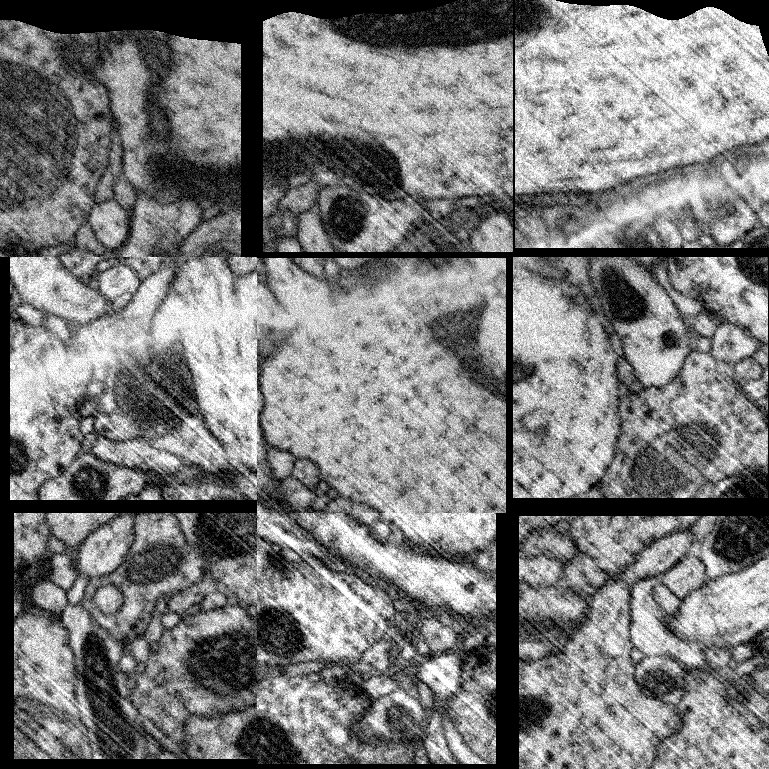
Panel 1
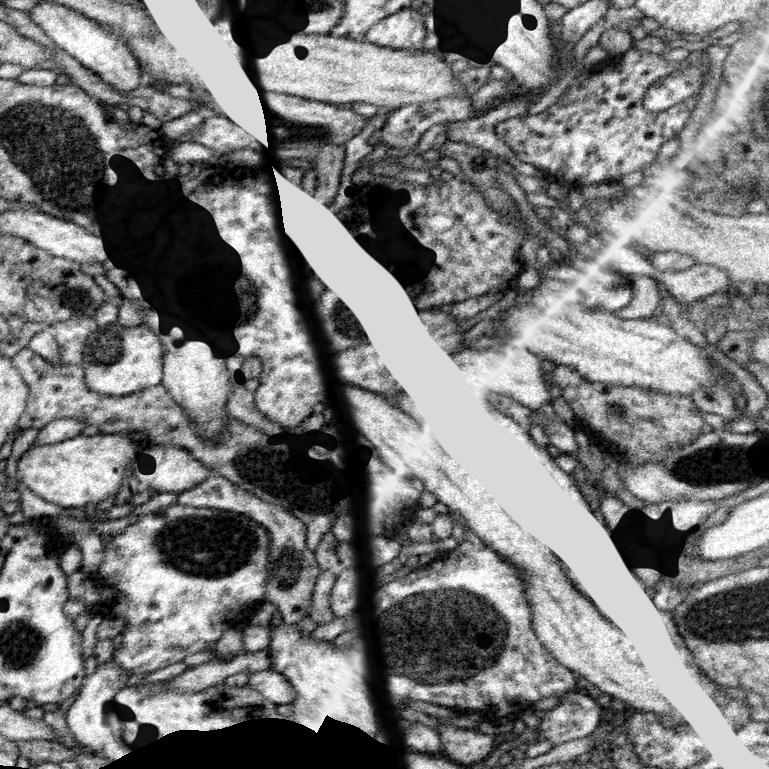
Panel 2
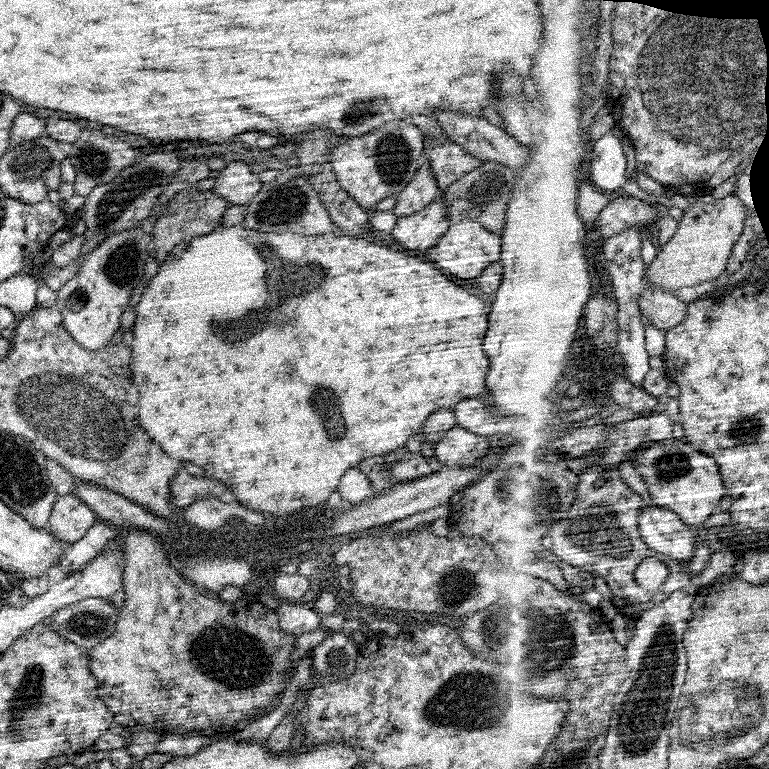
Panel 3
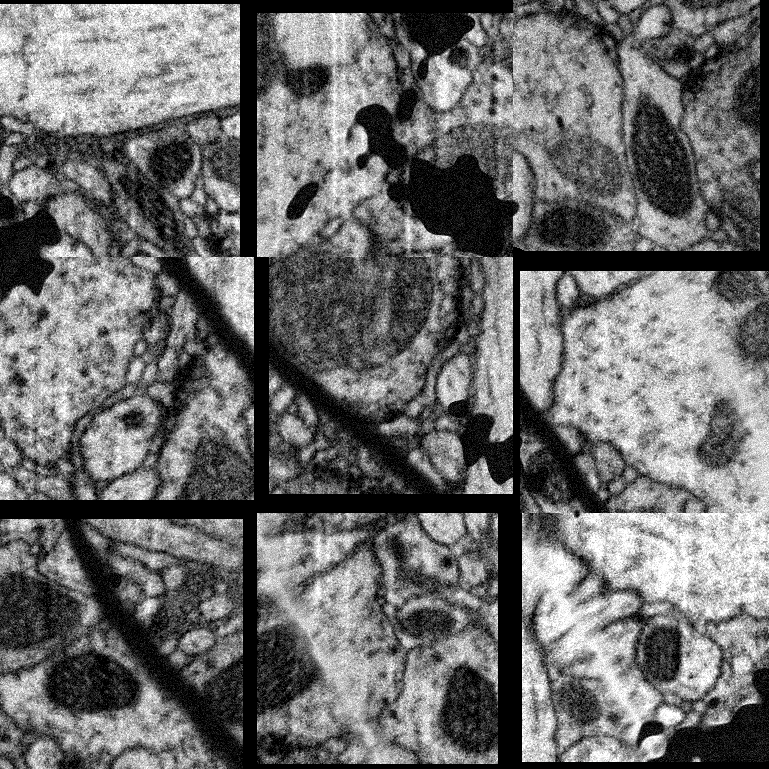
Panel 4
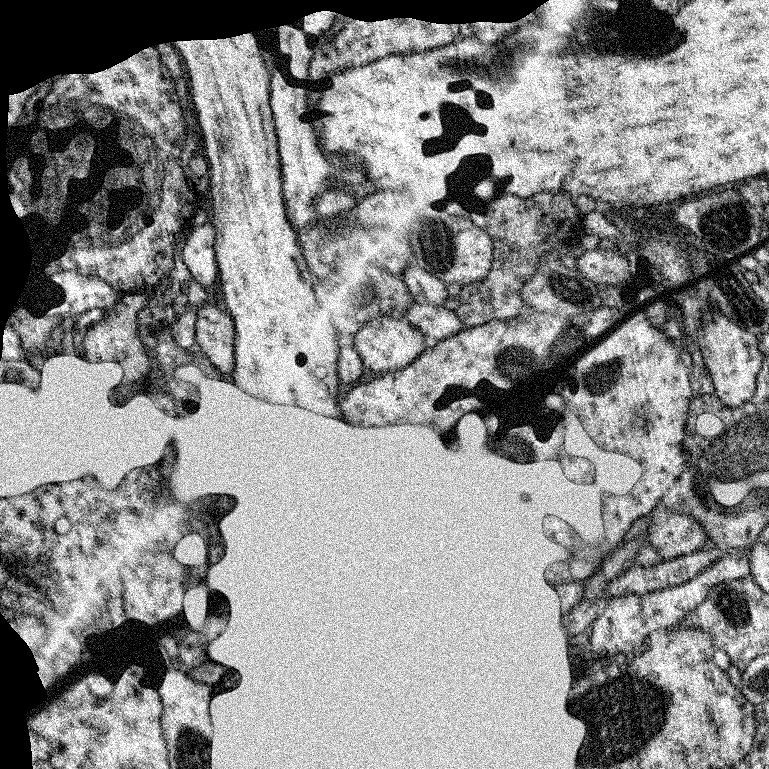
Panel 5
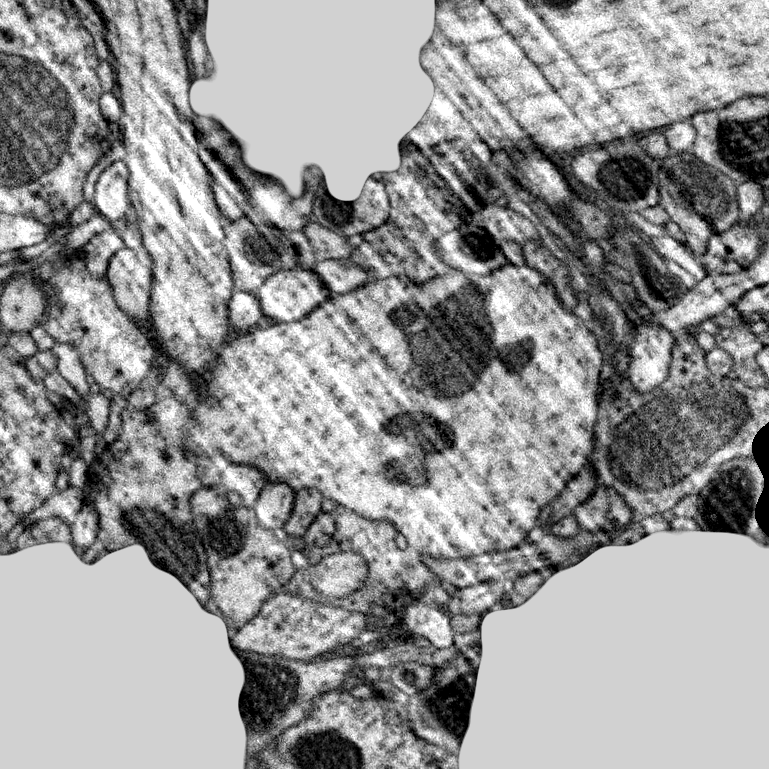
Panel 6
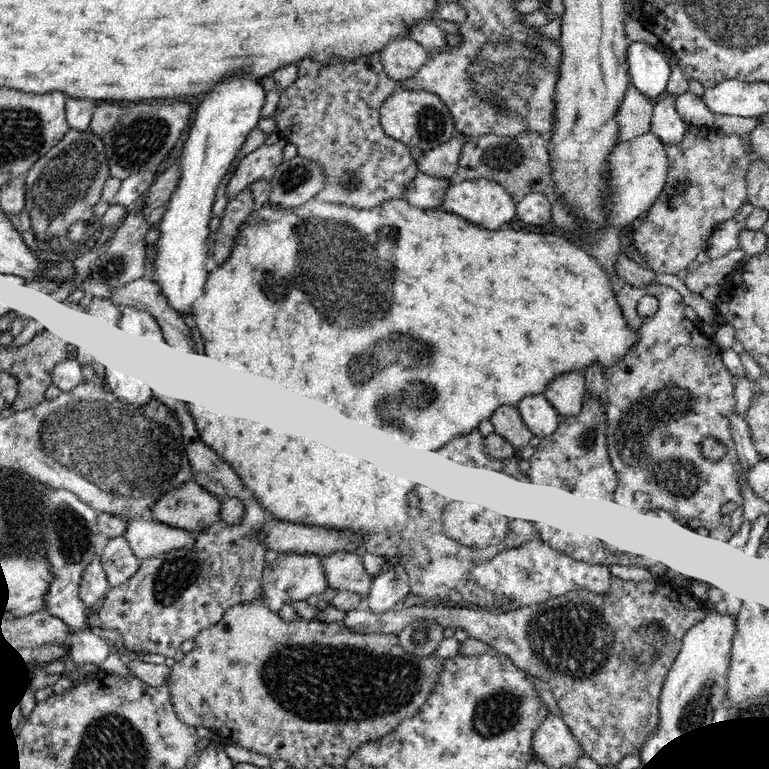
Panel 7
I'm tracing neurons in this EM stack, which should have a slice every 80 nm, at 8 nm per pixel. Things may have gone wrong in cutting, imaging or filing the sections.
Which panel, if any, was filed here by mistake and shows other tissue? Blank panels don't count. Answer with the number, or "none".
2

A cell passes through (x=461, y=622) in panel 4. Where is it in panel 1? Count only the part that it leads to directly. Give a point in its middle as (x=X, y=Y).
(x=663, y=680)

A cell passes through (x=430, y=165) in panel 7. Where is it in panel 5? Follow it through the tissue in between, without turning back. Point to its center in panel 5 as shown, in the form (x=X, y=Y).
(x=426, y=289)

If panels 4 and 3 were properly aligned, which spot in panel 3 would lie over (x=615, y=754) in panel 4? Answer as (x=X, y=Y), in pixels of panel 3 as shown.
(x=441, y=242)

